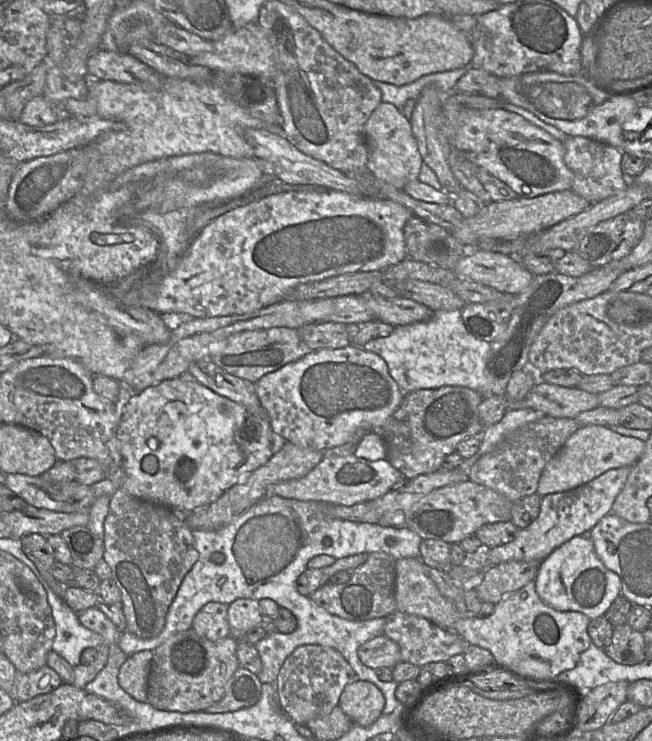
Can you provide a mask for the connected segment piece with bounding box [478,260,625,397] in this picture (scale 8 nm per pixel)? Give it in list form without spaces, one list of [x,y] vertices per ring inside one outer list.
[[[619,260],[600,268],[592,268],[580,277],[570,277],[556,271],[535,276],[528,288],[517,295],[517,305],[511,313],[505,333],[491,342],[485,368],[486,382],[483,391],[478,393],[482,397],[504,396],[512,374],[521,370],[529,362],[530,347],[548,318],[570,304],[596,297],[609,290],[611,284],[623,272],[625,272],[623,271],[623,263]]]

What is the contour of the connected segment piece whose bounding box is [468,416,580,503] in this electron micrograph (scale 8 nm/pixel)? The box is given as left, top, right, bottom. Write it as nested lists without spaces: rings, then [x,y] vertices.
[[[543,416],[517,430],[491,452],[481,456],[471,467],[468,479],[504,495],[512,503],[537,494],[544,467],[579,428],[574,418]]]

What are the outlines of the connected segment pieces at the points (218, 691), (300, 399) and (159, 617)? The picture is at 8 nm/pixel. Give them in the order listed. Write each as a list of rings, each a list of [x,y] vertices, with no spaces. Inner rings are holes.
[[[192,628],[172,635],[153,651],[147,701],[158,710],[181,713],[204,711],[207,707],[220,701],[225,694],[228,681],[239,667],[236,656],[237,643],[238,640],[230,635],[211,641],[199,636]]]
[[[347,345],[337,349],[321,349],[312,351],[300,360],[289,363],[281,369],[263,376],[256,384],[256,391],[262,407],[266,410],[272,430],[283,437],[287,442],[294,445],[318,451],[329,452],[336,446],[343,445],[350,441],[357,434],[366,434],[370,431],[380,431],[388,418],[394,413],[403,400],[405,393],[400,389],[395,380],[389,374],[388,366],[378,354],[365,350],[354,345]]]
[[[119,488],[110,497],[109,510],[104,520],[103,560],[111,569],[111,579],[121,593],[121,607],[126,618],[126,630],[141,639],[156,637],[164,628],[167,612],[177,590],[197,561],[192,530],[179,513],[168,507],[134,497]]]

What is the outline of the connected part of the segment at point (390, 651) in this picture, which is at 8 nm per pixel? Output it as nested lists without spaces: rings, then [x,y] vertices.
[[[384,635],[376,636],[362,644],[357,654],[361,662],[372,669],[393,668],[402,661],[398,644]]]

